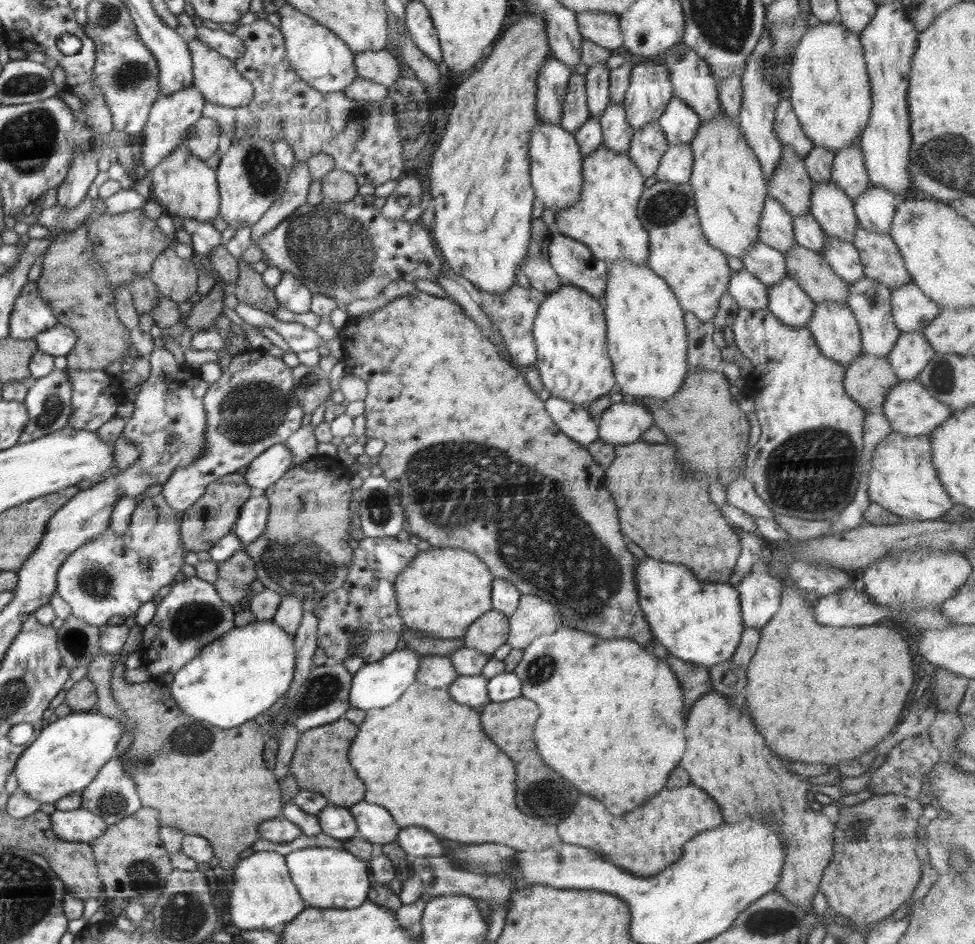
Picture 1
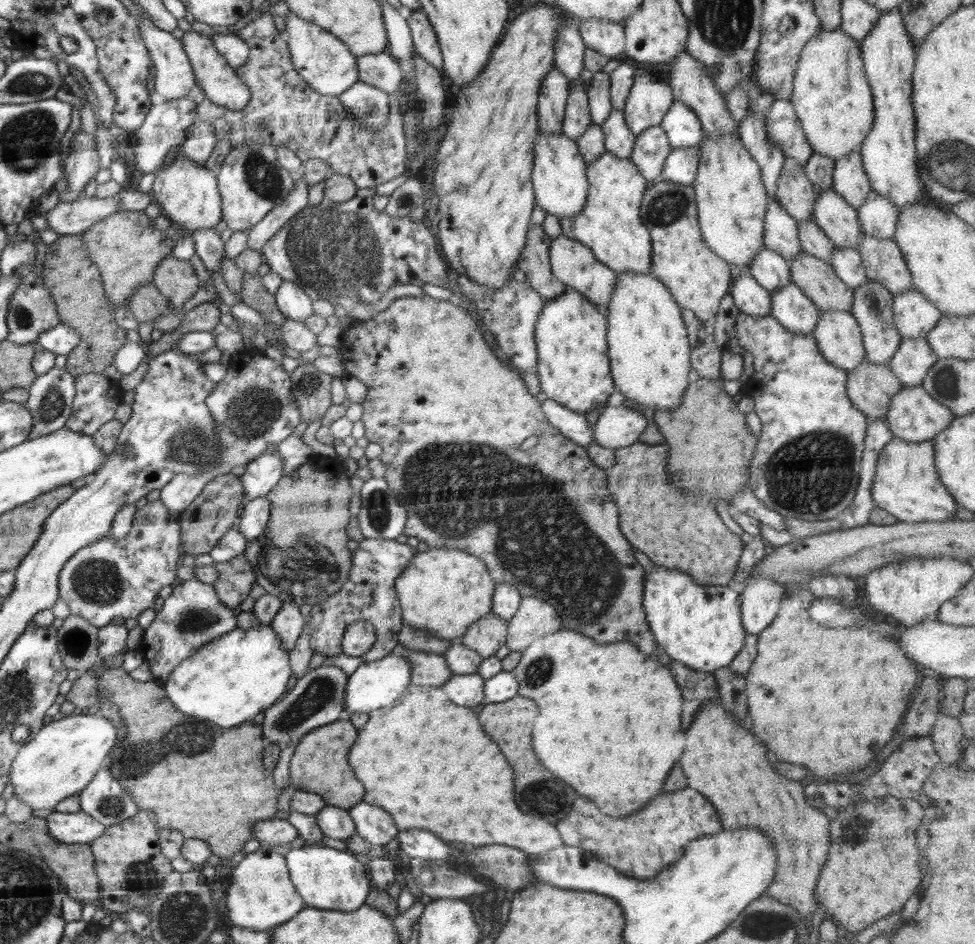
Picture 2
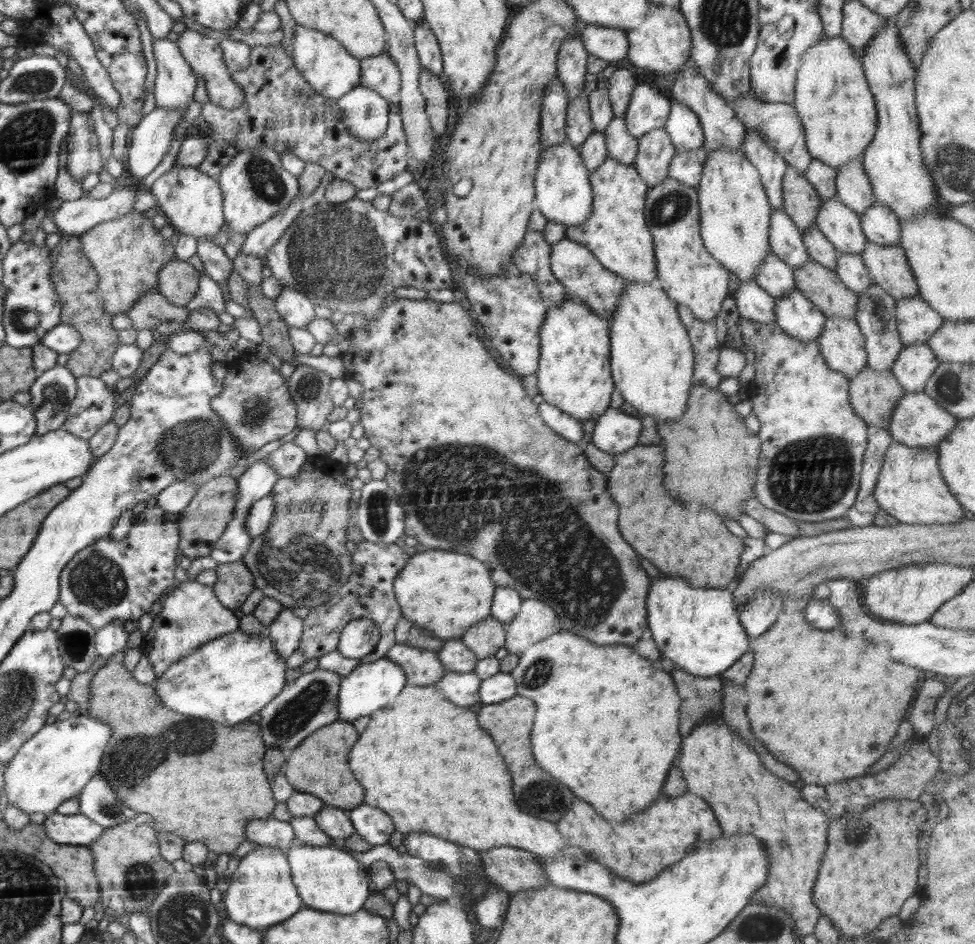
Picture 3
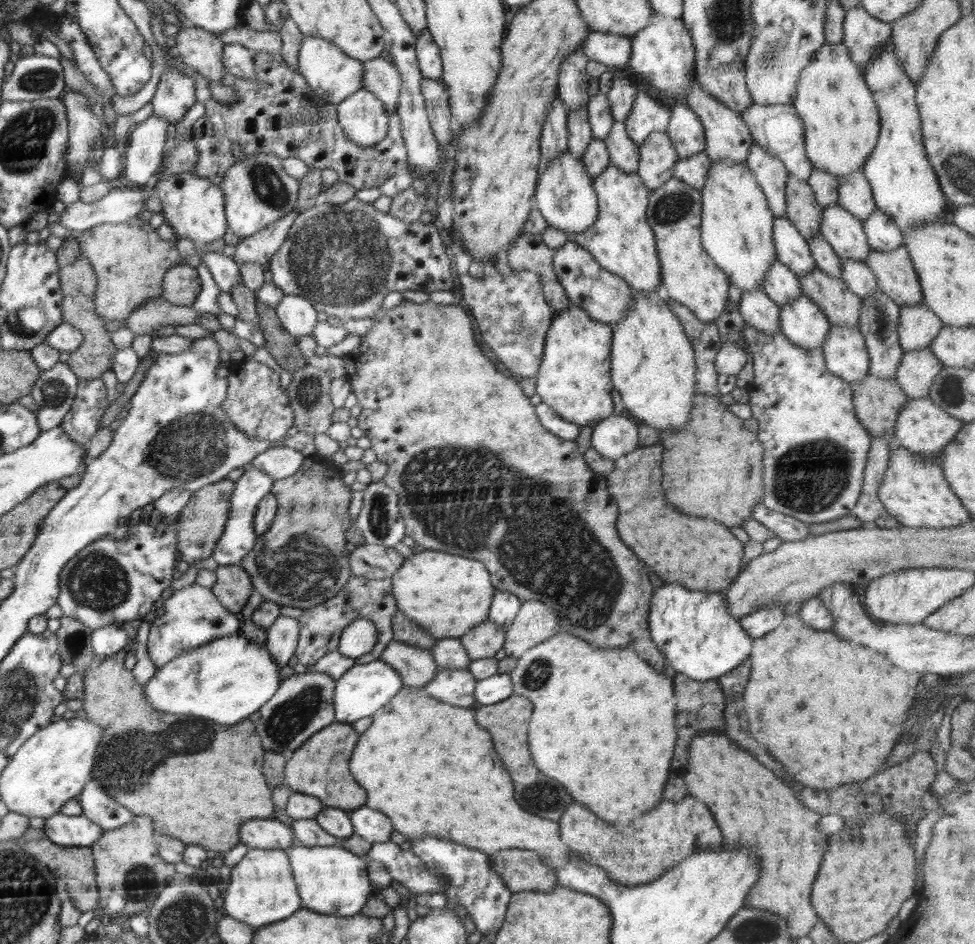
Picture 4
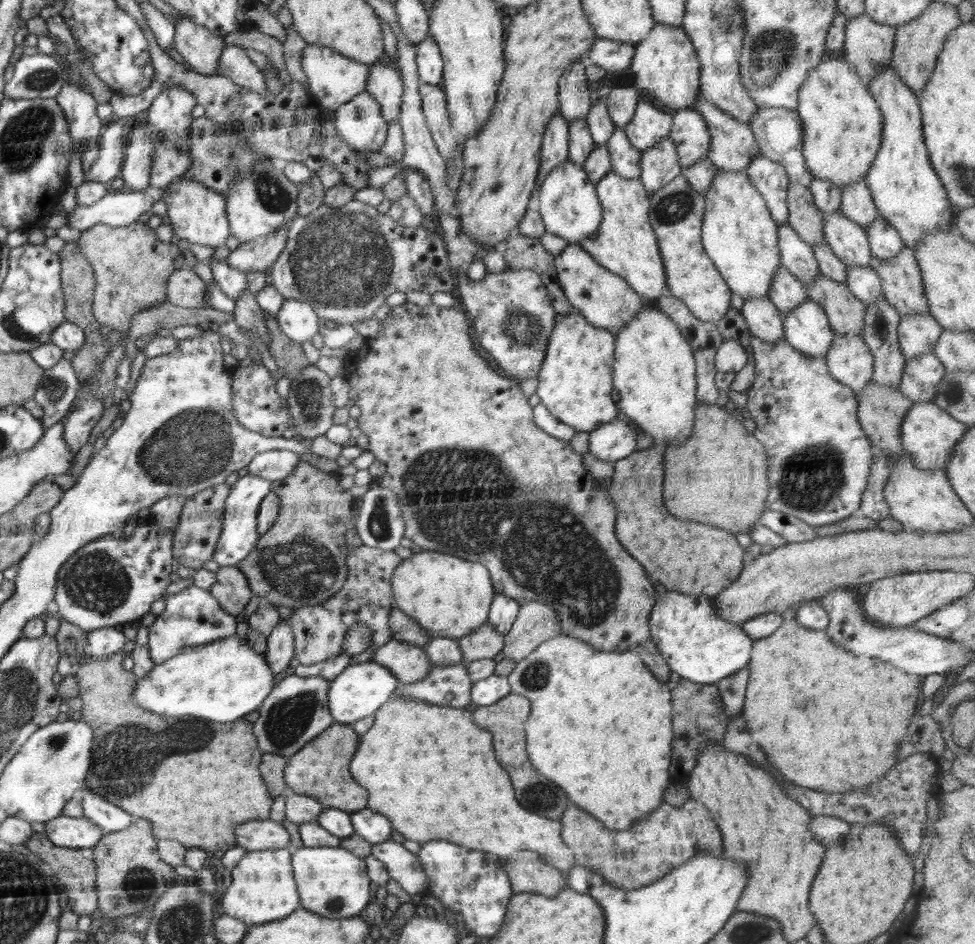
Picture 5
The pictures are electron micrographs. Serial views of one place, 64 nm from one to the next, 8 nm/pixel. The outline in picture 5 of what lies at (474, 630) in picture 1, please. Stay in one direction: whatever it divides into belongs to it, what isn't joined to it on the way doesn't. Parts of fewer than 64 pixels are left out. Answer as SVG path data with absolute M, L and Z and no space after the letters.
M490 623L482 625L472 634L458 639L465 666L476 660L493 659L504 646L504 634L496 632Z

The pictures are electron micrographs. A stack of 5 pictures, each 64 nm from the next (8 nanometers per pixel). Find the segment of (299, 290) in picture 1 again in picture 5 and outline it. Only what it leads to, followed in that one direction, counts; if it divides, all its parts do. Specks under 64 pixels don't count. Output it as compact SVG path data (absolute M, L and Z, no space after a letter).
M285 299L275 318L280 331L296 343L314 341L318 334L320 319L307 302Z

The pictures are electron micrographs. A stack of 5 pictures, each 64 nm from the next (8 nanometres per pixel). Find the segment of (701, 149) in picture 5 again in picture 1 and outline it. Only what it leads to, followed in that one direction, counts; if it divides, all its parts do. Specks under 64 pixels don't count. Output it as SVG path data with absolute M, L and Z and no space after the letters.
M672 97L664 109L664 115L660 116L657 122L664 131L669 145L680 143L690 145L701 121L692 107L679 98Z

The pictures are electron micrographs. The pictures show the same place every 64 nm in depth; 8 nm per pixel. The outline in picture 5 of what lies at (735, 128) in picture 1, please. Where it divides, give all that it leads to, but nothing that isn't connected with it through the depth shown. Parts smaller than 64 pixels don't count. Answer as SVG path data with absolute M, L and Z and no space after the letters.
M717 171L705 196L705 213L701 243L708 258L715 264L731 292L742 300L765 298L770 283L781 267L778 246L778 225L765 200L748 180L746 171Z

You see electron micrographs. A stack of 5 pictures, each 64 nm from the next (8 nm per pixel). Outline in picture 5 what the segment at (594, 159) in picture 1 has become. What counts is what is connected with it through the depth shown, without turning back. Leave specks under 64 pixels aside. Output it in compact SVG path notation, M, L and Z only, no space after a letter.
M610 171L595 184L602 207L602 220L596 233L580 246L606 270L620 275L641 297L656 301L667 286L658 241L648 218L650 193L640 178L622 178Z

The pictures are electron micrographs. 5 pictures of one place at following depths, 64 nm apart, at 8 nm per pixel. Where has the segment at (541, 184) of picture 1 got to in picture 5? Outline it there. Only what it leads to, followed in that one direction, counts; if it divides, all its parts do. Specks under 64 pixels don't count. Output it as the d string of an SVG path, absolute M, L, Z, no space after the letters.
M567 160L562 166L553 168L552 172L546 175L540 190L537 191L538 204L540 204L538 212L543 220L545 231L561 236L569 245L578 245L581 240L596 233L602 220L602 207L596 191L595 184L588 180L588 175L583 167L571 160Z

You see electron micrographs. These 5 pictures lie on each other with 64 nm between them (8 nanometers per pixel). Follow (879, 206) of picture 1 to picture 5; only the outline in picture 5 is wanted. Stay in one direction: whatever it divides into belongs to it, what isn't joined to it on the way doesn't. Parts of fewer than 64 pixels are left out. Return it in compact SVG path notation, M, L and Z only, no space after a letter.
M881 214L865 231L874 258L896 258L905 247L899 232Z

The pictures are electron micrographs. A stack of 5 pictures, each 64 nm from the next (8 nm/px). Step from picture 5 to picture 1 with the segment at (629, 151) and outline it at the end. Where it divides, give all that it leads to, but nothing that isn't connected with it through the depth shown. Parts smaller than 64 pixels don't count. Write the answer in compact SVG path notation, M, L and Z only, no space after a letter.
M610 101L600 116L599 124L603 134L603 145L610 150L627 153L635 130L626 121L623 105Z

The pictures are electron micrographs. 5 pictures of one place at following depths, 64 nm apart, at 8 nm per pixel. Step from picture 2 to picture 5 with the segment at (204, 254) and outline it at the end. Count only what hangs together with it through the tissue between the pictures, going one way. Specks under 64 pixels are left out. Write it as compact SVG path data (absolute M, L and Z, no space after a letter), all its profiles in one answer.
M213 255L206 262L212 269L213 278L218 288L224 294L236 301L239 299L239 296L247 292L247 276L237 268L232 268L227 263L226 258L219 260L219 258L215 258L215 255Z

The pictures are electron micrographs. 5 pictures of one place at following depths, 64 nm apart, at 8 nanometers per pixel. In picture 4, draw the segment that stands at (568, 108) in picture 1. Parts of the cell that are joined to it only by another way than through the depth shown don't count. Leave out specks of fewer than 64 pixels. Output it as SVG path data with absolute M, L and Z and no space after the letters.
M586 106L568 113L567 129L569 132L567 150L581 160L593 139Z

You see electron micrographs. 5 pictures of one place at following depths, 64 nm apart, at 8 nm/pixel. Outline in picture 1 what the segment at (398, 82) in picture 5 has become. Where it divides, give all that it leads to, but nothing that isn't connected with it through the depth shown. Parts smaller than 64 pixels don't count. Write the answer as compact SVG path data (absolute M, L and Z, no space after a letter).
M389 48L354 52L353 57L357 76L360 78L378 82L387 89L398 80L401 71L400 58Z

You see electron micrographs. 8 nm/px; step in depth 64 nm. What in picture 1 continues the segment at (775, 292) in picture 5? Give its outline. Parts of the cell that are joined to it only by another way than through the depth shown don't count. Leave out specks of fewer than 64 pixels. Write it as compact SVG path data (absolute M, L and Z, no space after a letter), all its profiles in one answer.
M760 241L745 252L742 262L743 268L767 287L787 276L784 254Z

